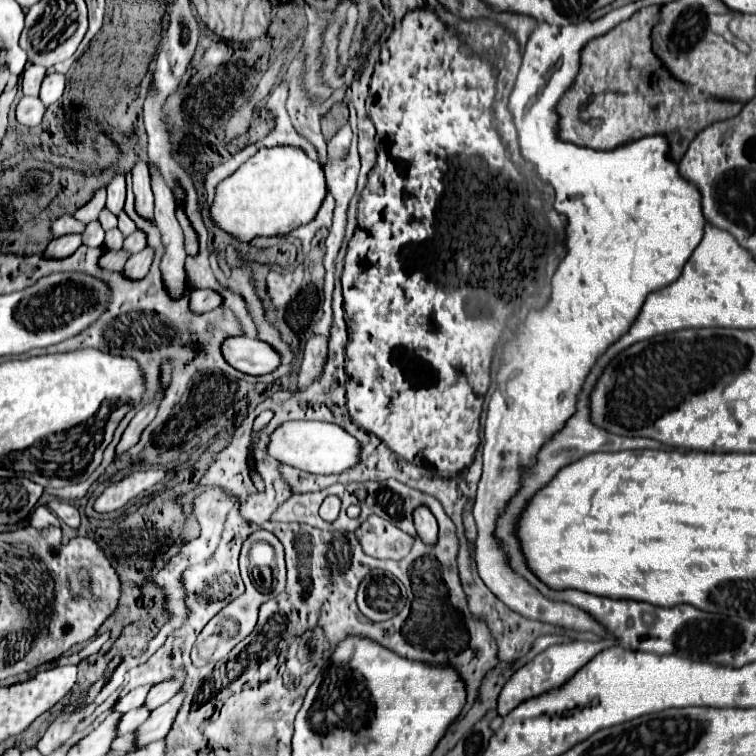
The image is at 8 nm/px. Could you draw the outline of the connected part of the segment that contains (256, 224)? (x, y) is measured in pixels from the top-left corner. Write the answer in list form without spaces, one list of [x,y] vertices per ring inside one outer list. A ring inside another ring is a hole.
[[[289,145],[259,149],[233,175],[217,185],[215,199],[209,205],[209,217],[215,227],[227,231],[241,243],[249,243],[255,237],[287,235],[307,225],[317,215],[325,193],[327,185],[321,165],[309,159],[301,149]]]

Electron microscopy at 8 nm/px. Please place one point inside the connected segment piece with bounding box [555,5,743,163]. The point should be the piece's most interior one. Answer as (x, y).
(622, 92)

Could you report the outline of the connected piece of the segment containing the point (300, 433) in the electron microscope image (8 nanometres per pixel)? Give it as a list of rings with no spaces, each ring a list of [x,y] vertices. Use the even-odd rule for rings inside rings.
[[[287,421],[281,423],[269,437],[267,453],[279,463],[297,467],[307,473],[341,473],[359,461],[359,443],[335,423],[323,421]]]

